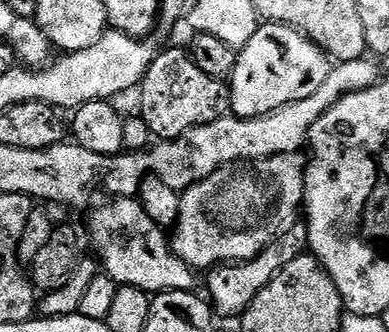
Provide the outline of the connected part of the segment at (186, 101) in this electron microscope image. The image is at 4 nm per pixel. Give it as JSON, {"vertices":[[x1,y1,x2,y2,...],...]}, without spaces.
{"vertices":[[188,49,165,50,156,55,141,81,142,108,139,113,146,122,152,137,168,140,183,136,196,126,211,124,220,118,230,117,229,87,225,82,207,76,190,56]]}

